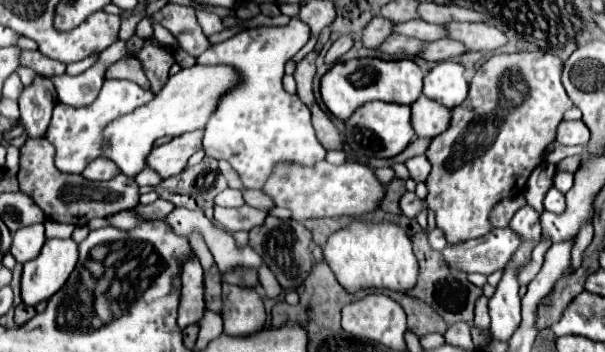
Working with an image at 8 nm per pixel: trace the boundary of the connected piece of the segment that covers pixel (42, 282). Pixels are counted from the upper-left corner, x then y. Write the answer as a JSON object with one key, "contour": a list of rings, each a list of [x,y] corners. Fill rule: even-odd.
{"contour":[[[72,238],[46,240],[38,258],[24,264],[22,300],[38,304],[64,286],[78,262],[78,244]]]}

